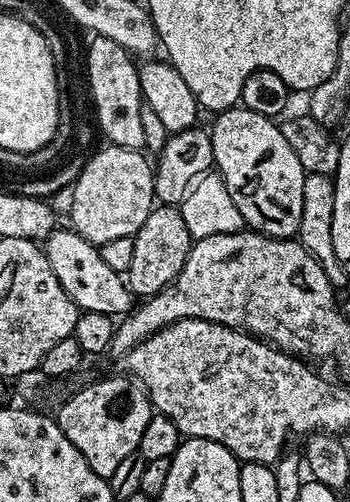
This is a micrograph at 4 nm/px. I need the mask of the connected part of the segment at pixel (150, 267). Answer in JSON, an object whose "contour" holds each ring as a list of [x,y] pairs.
{"contour":[[[157,206],[147,214],[147,222],[139,226],[133,237],[133,253],[127,266],[127,283],[134,297],[148,298],[163,290],[183,270],[191,247],[187,222],[183,222],[180,211],[173,206]]]}

